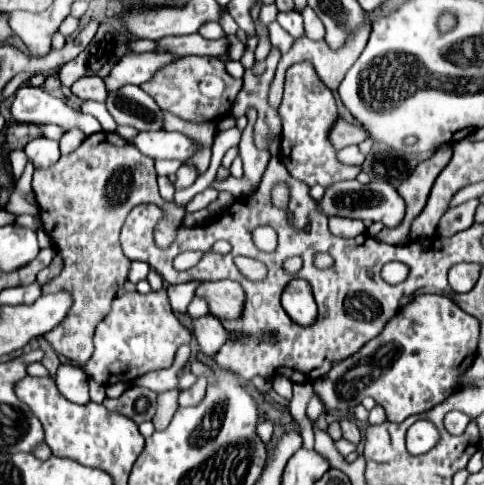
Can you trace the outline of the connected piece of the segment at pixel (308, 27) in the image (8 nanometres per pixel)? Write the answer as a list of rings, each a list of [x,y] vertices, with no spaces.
[[[310,6],[304,8],[302,18],[304,18],[304,32],[306,32],[306,36],[310,36],[310,38],[314,38],[314,40],[324,38],[324,24],[322,24],[320,18],[314,14],[314,10],[310,10]]]

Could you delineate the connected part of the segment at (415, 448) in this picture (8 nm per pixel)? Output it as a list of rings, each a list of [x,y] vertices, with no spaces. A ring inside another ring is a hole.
[[[418,420],[414,426],[410,426],[406,434],[406,446],[410,454],[424,454],[430,448],[434,448],[438,442],[438,430],[432,422]]]

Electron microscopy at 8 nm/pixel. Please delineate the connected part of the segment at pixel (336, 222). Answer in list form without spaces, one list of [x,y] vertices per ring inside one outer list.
[[[330,218],[330,232],[342,238],[354,238],[366,232],[366,226],[362,220],[350,220],[350,218]]]

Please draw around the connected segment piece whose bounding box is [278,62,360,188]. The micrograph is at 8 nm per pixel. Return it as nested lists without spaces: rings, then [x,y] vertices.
[[[310,62],[292,64],[286,70],[284,98],[278,108],[278,114],[282,118],[280,160],[294,178],[298,178],[308,186],[320,184],[322,188],[328,188],[330,184],[336,184],[340,180],[354,180],[358,176],[360,166],[346,166],[338,162],[336,150],[328,142],[328,132],[338,118],[338,110],[336,110],[332,90],[328,90],[328,86],[320,82],[320,76],[316,74]]]

